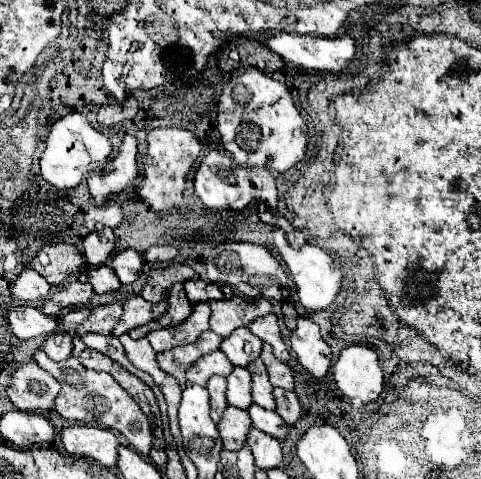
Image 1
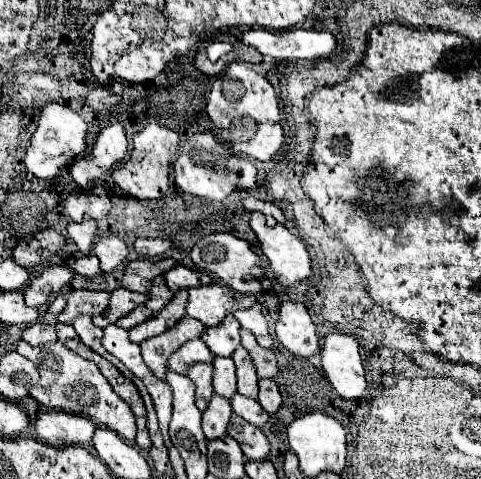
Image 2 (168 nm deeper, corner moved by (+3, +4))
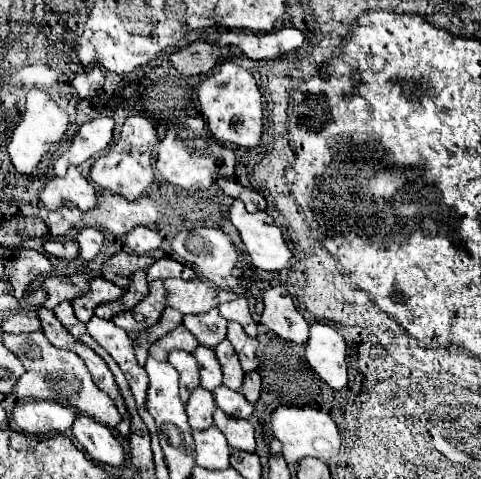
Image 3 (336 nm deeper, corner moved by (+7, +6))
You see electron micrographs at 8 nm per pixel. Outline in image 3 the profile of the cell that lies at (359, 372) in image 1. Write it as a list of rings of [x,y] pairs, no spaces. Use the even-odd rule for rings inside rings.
[[[310,324],[310,336],[304,348],[308,366],[334,390],[348,386],[346,342],[326,324]]]

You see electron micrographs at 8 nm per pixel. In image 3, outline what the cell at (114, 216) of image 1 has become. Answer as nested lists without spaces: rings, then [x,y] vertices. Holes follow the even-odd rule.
[[[68,166],[66,176],[54,176],[44,184],[44,188],[40,190],[40,200],[48,210],[56,210],[64,202],[80,210],[90,210],[96,204],[96,190],[80,174],[78,166]]]

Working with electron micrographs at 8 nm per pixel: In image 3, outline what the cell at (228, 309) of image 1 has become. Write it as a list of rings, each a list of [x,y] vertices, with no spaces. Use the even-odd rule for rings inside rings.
[[[200,278],[194,280],[164,280],[166,304],[182,314],[204,314],[204,310],[220,304],[218,290]]]

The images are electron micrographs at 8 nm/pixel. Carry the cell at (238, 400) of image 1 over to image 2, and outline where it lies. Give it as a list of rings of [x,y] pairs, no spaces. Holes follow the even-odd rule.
[[[214,358],[214,392],[232,398],[236,394],[236,368],[232,364],[232,358]]]

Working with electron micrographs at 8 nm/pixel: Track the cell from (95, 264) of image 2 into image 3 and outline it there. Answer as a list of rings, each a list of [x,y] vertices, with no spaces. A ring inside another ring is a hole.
[[[66,240],[66,242],[44,242],[44,250],[52,256],[58,256],[58,258],[76,258],[78,256],[78,244],[74,240]]]

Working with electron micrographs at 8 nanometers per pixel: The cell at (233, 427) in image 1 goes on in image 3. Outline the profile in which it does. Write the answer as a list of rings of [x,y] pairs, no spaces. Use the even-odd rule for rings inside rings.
[[[198,386],[192,390],[190,400],[186,404],[186,414],[188,414],[188,424],[194,430],[204,430],[212,426],[212,412],[216,410],[216,404],[212,402],[212,394]]]

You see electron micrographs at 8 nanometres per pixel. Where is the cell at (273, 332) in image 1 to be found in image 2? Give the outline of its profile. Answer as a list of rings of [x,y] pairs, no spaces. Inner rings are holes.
[[[254,304],[248,310],[238,310],[238,312],[234,312],[234,316],[236,316],[236,320],[240,322],[242,328],[250,330],[256,336],[256,340],[262,348],[274,348],[272,336],[268,334],[268,322],[262,316],[262,306],[260,304]]]

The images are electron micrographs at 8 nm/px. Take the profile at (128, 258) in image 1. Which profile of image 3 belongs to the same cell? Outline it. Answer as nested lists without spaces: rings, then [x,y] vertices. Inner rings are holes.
[[[82,228],[76,234],[76,242],[78,242],[78,254],[84,260],[92,260],[96,258],[96,254],[100,252],[102,244],[104,244],[104,236],[100,230],[96,228]]]

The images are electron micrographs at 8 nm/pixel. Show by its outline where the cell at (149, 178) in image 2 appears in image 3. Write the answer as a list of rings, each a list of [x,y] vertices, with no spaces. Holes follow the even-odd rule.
[[[128,116],[118,140],[92,164],[90,178],[98,186],[102,186],[118,196],[124,196],[126,200],[136,200],[154,180],[150,156],[152,156],[152,148],[156,142],[158,142],[156,128],[144,116]]]

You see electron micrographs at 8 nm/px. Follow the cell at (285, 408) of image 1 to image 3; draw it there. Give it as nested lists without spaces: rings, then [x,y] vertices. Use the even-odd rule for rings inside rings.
[[[254,370],[254,372],[248,372],[244,374],[244,384],[242,384],[242,394],[248,398],[248,402],[256,402],[260,398],[260,374]]]

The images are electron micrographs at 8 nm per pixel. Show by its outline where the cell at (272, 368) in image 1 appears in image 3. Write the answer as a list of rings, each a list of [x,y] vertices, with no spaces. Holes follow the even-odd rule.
[[[228,322],[226,338],[232,342],[232,346],[234,346],[234,350],[236,350],[238,358],[240,358],[242,370],[244,372],[256,370],[258,364],[260,364],[258,358],[256,358],[256,348],[258,348],[256,338],[250,338],[238,322]]]

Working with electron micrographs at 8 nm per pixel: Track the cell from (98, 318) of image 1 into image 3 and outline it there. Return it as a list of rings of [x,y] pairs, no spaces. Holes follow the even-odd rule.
[[[80,274],[74,276],[46,276],[42,280],[42,288],[48,292],[48,298],[44,302],[46,308],[54,310],[60,302],[76,298],[76,294],[84,294],[88,290],[88,280]]]

